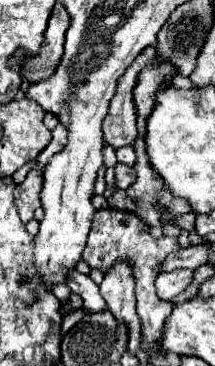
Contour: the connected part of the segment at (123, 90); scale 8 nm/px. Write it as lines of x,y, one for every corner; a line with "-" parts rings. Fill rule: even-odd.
148,46
148,50
144,50
144,54
140,54
140,58
136,58
136,62
132,62
132,66
128,66
128,70
120,76
120,82
116,86
116,94
110,102
110,110
104,118
102,130
104,130
104,138
108,144
112,144
114,148
120,146
132,146
136,136
138,136
138,128
136,128
136,106
134,106
134,88
138,82
138,74
152,66
152,60
156,56
156,50
152,46

